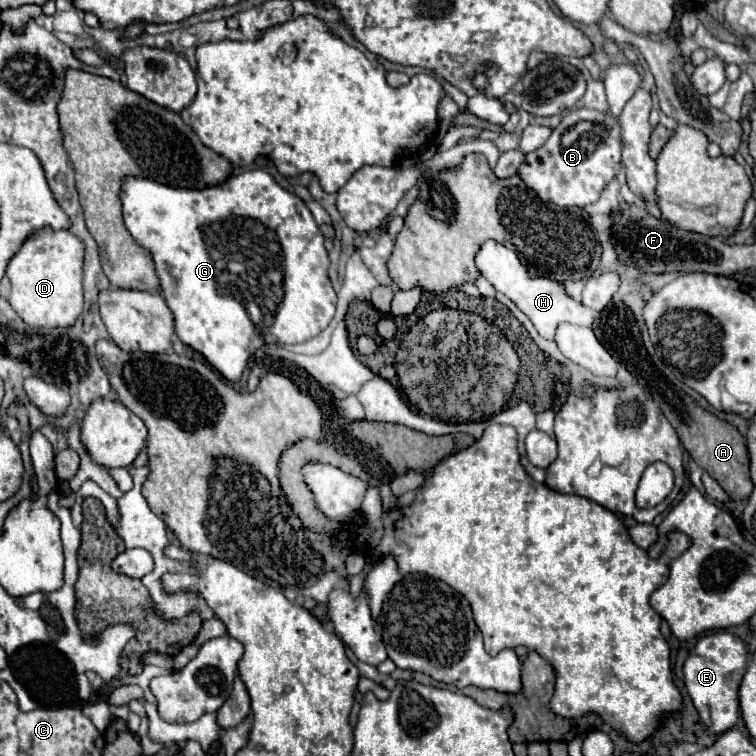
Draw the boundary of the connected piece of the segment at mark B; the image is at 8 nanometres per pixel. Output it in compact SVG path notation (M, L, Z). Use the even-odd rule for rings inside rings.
M582 107L564 115L560 125L552 129L548 141L524 157L518 175L544 203L554 203L558 207L586 207L600 197L604 185L616 175L620 149L618 119Z

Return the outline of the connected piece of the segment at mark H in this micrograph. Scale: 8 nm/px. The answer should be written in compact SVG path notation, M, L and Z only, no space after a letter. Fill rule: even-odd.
M486 241L482 245L482 249L476 255L476 267L500 293L504 293L512 303L518 305L518 309L534 323L536 331L544 339L554 339L556 327L560 323L574 323L580 327L590 327L594 321L592 309L570 299L564 293L564 285L554 283L552 279L546 279L546 277L530 277L528 267L520 263L518 255L496 241Z

